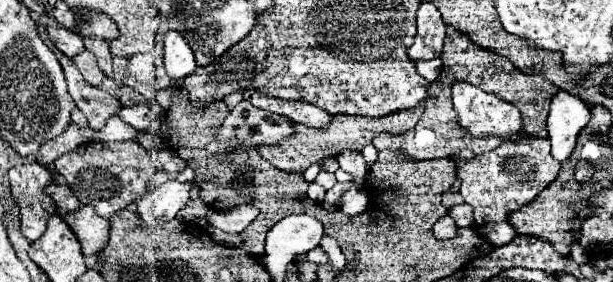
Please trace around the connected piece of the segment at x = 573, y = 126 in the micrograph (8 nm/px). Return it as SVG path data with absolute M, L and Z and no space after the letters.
M563 89L553 95L547 117L547 131L551 141L551 155L557 161L565 161L571 155L581 129L589 120L589 105L579 97Z

